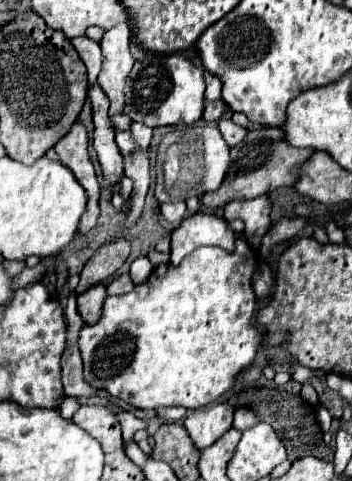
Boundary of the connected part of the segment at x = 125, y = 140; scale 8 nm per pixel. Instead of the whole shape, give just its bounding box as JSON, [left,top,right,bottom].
[115,131,137,153]

